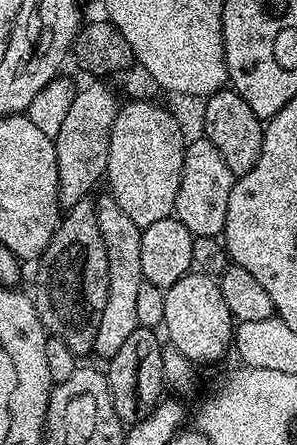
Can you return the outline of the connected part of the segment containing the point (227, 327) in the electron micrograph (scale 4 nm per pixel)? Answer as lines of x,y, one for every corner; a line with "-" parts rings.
197,271
185,273
172,287
164,290
164,333
167,333
169,344
180,351
191,363
198,361
218,361
226,352
231,352
236,322
224,303
224,295
220,295
220,287
215,278

